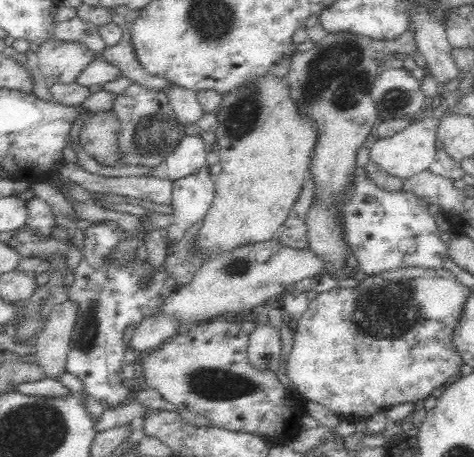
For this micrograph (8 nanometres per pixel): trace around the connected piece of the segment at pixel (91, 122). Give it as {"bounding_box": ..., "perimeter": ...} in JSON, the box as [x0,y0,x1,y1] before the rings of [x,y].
{"bounding_box":[80,111,118,166],"perimeter":[[[112,111],[97,112],[82,126],[80,145],[97,162],[115,166],[114,151],[117,150],[118,120]]]}

